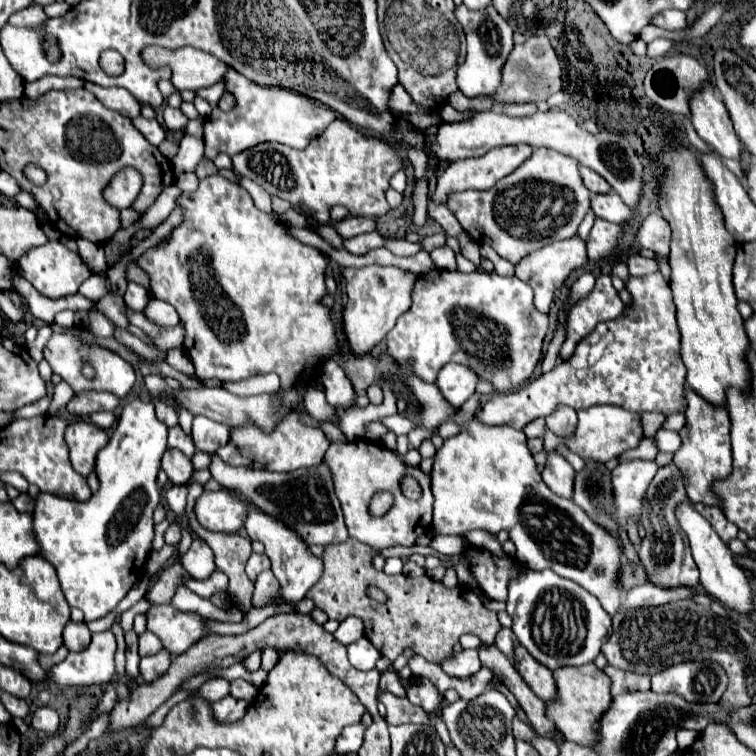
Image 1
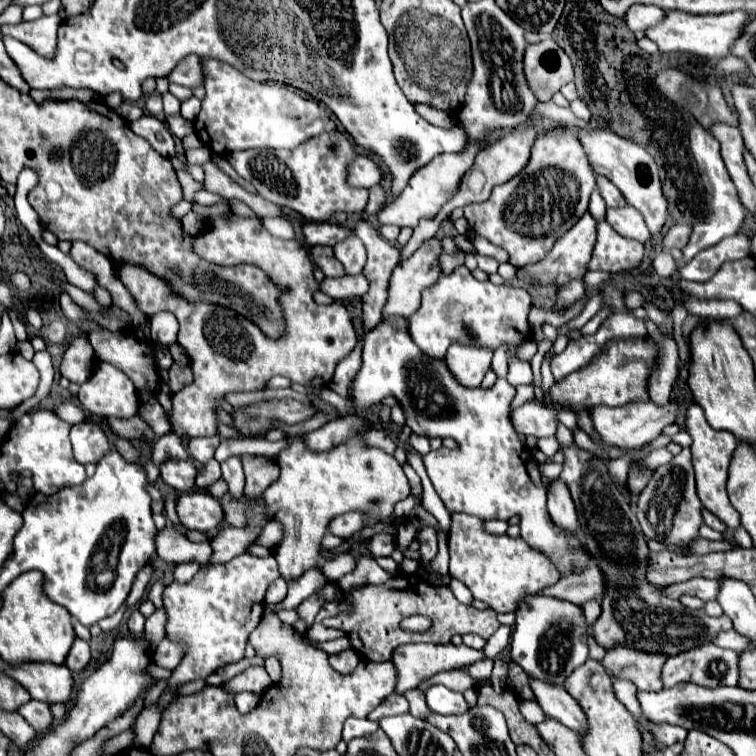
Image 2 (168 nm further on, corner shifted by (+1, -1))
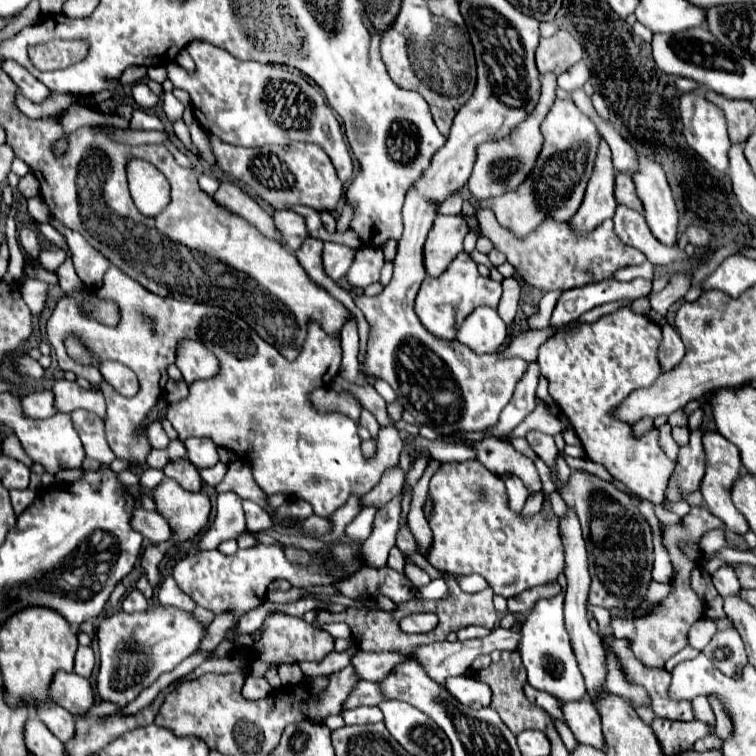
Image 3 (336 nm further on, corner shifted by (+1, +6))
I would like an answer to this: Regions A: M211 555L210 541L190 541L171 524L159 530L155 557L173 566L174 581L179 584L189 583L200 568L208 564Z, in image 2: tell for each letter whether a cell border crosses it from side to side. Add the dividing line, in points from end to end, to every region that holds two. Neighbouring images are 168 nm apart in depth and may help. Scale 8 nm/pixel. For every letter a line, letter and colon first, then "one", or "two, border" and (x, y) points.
A: two, border (173, 566), (190, 561), (196, 561), (201, 566)

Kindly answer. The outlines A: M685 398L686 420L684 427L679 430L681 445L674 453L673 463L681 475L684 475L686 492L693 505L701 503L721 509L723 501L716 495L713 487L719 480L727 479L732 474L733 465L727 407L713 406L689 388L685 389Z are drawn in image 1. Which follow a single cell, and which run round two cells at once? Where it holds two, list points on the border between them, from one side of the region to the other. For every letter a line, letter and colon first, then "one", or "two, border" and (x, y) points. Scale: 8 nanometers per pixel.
A: one

